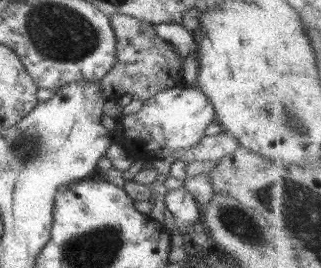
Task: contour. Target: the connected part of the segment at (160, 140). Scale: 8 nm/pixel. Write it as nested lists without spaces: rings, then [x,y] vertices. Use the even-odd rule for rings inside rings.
[[[180,84],[164,89],[144,101],[138,113],[117,117],[114,138],[134,156],[145,157],[150,161],[158,150],[163,150],[164,153],[176,152],[199,143],[216,118],[216,111],[206,94],[197,87]]]

